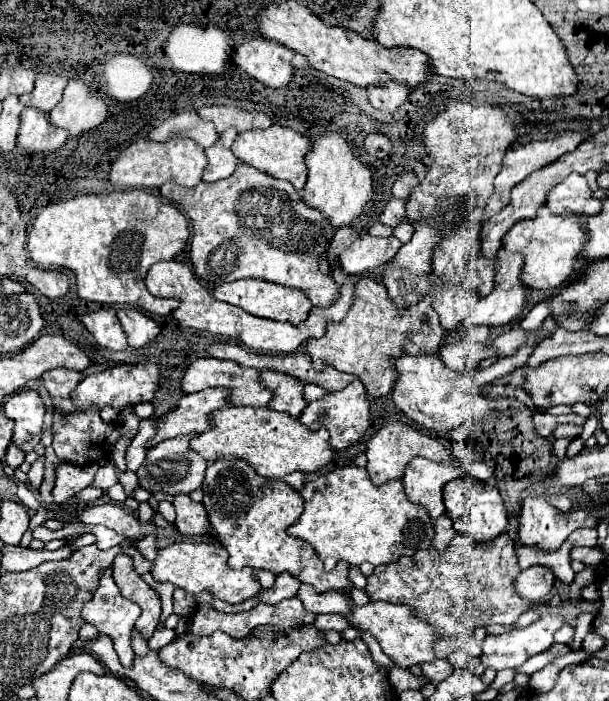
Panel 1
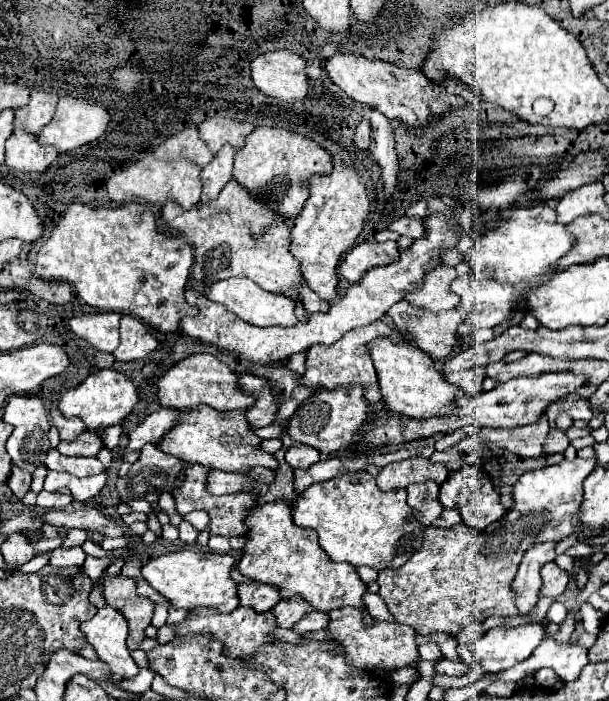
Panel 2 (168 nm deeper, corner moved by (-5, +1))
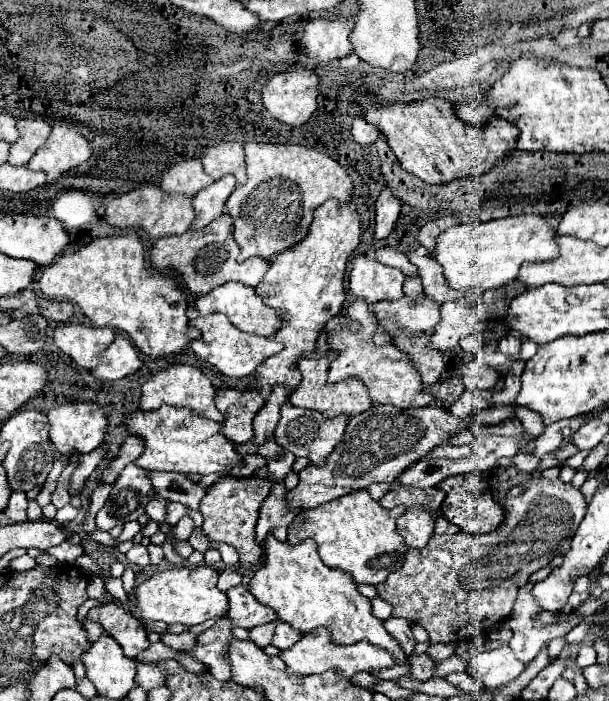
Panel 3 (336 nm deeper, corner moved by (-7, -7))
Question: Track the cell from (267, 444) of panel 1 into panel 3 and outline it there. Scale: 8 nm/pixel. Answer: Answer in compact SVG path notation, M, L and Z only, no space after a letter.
M160 406L152 412L134 412L126 420L132 434L142 436L146 440L146 448L142 456L136 460L138 466L146 470L162 470L162 472L180 472L180 474L212 474L212 472L232 472L236 466L244 466L244 456L238 454L236 444L228 440L222 432L222 424L198 416L188 408L172 408Z

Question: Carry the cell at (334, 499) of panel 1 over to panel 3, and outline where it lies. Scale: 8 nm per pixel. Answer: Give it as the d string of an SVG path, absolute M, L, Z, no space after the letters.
M356 490L350 492L342 498L336 498L332 502L320 504L316 508L308 508L308 510L300 510L294 518L294 522L288 528L288 542L290 544L298 544L304 538L312 538L318 544L318 552L320 558L326 562L326 566L330 568L340 568L352 574L352 578L358 584L382 584L392 572L400 570L402 562L406 560L406 552L408 546L404 542L404 538L400 536L400 530L396 526L396 520L406 512L406 508L396 506L392 510L386 510L380 506L380 502L376 502L374 498L370 498L368 490Z

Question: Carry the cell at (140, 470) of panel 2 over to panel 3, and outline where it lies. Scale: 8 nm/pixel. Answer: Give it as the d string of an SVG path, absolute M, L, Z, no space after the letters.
M136 462L128 464L120 478L114 482L110 498L96 514L98 530L112 530L118 524L126 524L144 514L144 506L156 496L148 470L136 466Z

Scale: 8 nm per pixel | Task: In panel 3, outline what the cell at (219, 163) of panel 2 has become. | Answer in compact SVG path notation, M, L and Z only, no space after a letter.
M224 174L222 178L212 182L204 190L200 190L192 200L194 210L196 210L196 218L192 222L192 228L198 230L198 228L208 226L208 222L216 220L224 212L226 200L232 194L234 186L236 186L236 178L232 174Z

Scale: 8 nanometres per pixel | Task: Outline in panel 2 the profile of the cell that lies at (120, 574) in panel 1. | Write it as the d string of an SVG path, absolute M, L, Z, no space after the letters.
M104 576L102 596L108 606L114 606L128 620L128 650L136 650L146 638L144 630L150 626L154 606L150 600L136 596L136 584L128 576Z

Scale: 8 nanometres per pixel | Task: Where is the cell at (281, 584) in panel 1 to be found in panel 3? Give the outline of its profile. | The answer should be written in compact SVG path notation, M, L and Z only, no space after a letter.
M236 586L236 588L230 588L226 594L228 594L228 602L230 602L228 616L232 618L234 626L240 626L240 628L248 628L250 630L254 626L260 626L260 624L266 624L266 622L276 620L276 612L268 610L266 606L262 606L250 594L248 588Z

